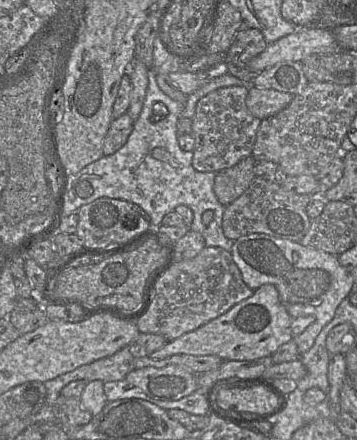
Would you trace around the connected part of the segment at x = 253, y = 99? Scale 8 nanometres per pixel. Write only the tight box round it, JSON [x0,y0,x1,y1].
[246,85,293,120]

